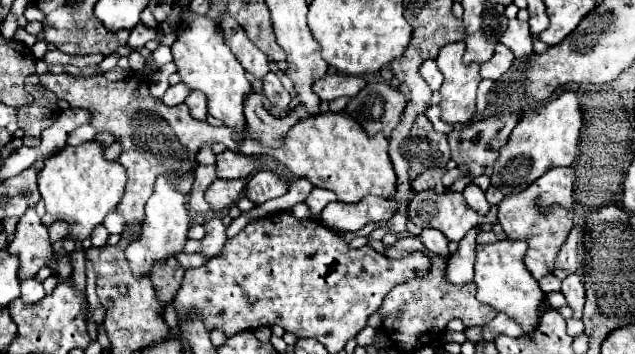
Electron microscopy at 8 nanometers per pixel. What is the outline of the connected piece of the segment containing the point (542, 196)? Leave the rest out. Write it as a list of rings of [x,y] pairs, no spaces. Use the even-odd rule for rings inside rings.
[[[551,168],[529,188],[525,188],[523,192],[511,192],[499,204],[497,220],[503,226],[507,238],[527,238],[529,248],[525,254],[525,266],[535,280],[553,272],[559,248],[565,244],[567,234],[573,228],[573,182],[573,168]]]

